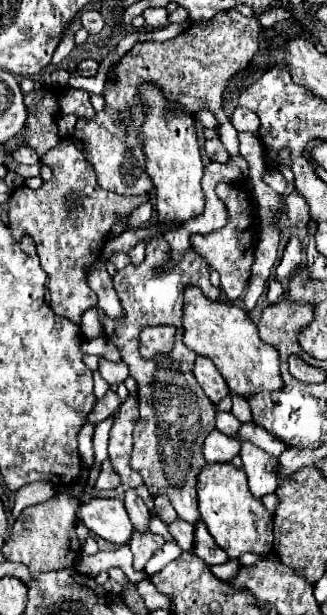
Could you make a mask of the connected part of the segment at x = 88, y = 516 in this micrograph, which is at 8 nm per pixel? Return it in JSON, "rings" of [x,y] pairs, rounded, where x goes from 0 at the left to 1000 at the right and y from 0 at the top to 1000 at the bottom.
{"rings":[[[281,810],[239,839],[287,868],[355,886],[388,885],[410,865],[379,813],[361,810]]]}

